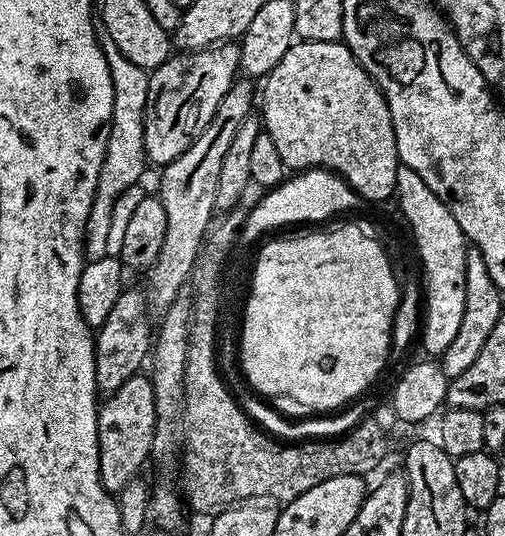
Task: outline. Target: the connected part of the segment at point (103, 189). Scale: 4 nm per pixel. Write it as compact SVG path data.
M96 25L97 41L107 58L107 66L111 70L111 86L113 87L113 109L111 110L111 126L107 138L107 150L103 158L103 166L99 170L99 182L95 186L95 198L91 202L91 214L87 214L85 223L85 246L83 256L86 261L98 260L109 255L107 237L111 227L111 213L115 210L115 202L119 202L119 194L131 186L141 184L147 157L145 154L145 111L147 110L147 90L149 89L149 72L135 66L128 58L119 54L119 46L107 34L107 26Z

